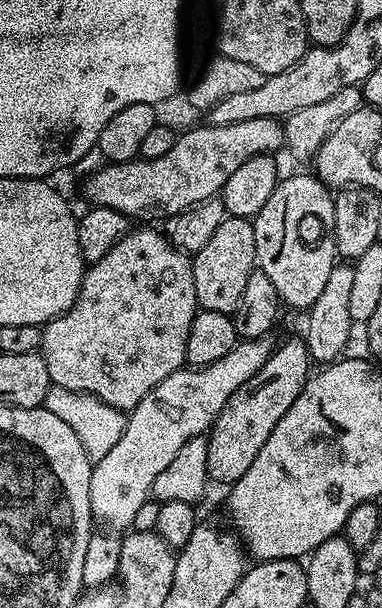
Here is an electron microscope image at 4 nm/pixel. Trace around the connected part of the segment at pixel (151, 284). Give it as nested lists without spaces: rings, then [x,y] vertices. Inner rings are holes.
[[[129,229],[128,234],[122,236],[122,240],[118,240],[118,244],[114,244],[114,248],[110,248],[100,260],[91,263],[85,269],[80,291],[71,308],[65,314],[59,314],[57,318],[51,318],[48,322],[44,323],[42,327],[42,340],[40,341],[40,349],[38,351],[46,360],[46,372],[50,372],[50,380],[53,386],[61,386],[79,394],[92,394],[98,400],[113,406],[115,410],[125,412],[131,412],[138,404],[138,400],[142,400],[142,396],[146,396],[146,392],[150,392],[155,386],[162,384],[162,380],[166,380],[166,376],[170,376],[174,371],[181,369],[185,365],[186,336],[190,336],[190,324],[194,320],[198,309],[196,293],[194,292],[192,263],[189,255],[179,250],[177,246],[172,245],[159,229],[140,229],[144,230]]]

